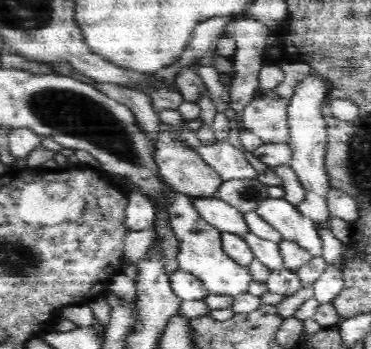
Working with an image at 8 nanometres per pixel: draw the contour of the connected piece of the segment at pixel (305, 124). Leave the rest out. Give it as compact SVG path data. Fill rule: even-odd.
M308 76L295 87L290 105L288 105L289 145L293 151L289 167L296 173L300 185L304 188L304 201L296 204L298 212L309 218L316 226L331 229L331 212L327 205L327 193L331 190L325 170L325 154L328 146L328 132L324 128L324 118L320 107L329 92L329 80L325 77Z

